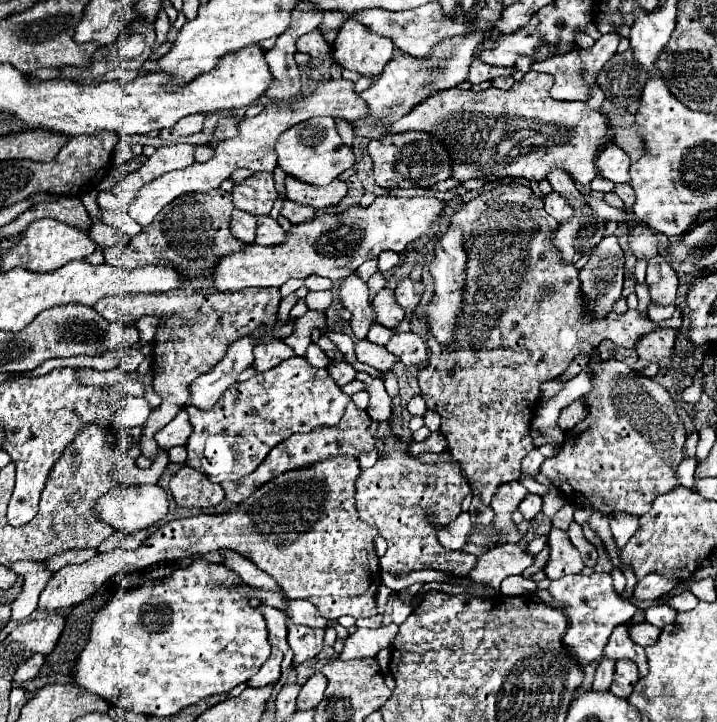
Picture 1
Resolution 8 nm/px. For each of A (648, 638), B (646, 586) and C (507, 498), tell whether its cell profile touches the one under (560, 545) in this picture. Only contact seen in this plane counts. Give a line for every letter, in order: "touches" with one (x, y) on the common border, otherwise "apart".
A: apart
B: apart
C: apart

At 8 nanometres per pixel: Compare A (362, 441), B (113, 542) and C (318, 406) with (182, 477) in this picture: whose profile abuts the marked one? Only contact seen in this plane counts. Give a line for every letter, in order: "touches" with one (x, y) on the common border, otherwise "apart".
A: touches (224, 492)
B: apart
C: touches (203, 473)

